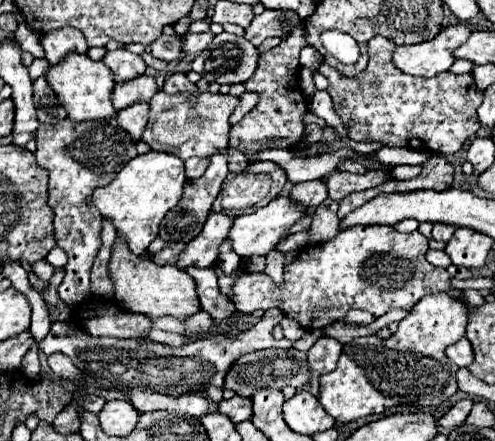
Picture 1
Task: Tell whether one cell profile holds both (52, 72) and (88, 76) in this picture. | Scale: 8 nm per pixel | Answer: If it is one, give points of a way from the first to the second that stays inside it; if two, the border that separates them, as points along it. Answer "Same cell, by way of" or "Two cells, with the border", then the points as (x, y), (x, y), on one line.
Same cell, by way of (71, 81)

